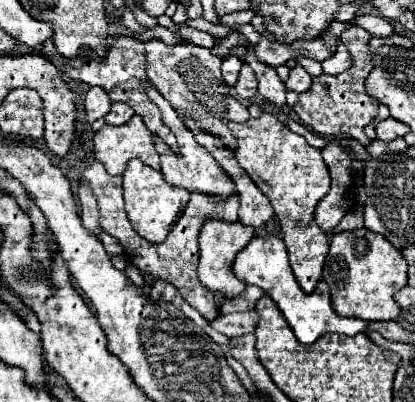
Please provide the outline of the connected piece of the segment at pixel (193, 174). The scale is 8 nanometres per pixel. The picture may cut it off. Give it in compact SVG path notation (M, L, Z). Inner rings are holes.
M143 82L145 86L145 92L149 96L149 100L161 110L161 118L163 118L163 124L169 126L169 130L175 134L177 138L177 152L173 152L159 136L153 136L153 144L155 144L155 150L159 152L159 158L161 158L161 172L165 176L165 180L173 186L183 186L187 188L189 192L201 192L201 194L213 194L213 196L221 196L221 198L227 198L229 194L233 194L235 190L235 184L231 182L231 178L217 166L215 158L203 148L197 144L197 140L193 138L193 134L189 130L185 130L185 124L177 118L177 112L173 110L173 106L157 92L157 88L151 84L151 82Z

